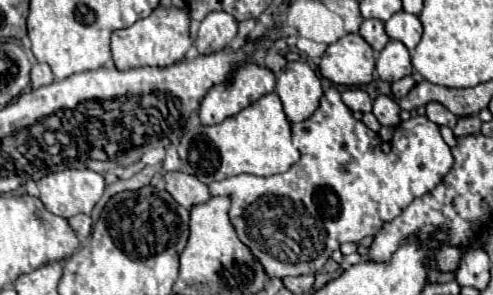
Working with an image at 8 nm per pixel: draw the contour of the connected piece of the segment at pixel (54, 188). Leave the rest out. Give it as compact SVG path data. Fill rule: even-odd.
M64 169L38 181L40 201L64 219L78 213L90 215L104 193L104 177L92 169Z

